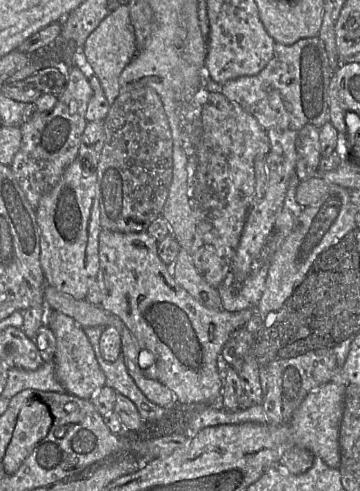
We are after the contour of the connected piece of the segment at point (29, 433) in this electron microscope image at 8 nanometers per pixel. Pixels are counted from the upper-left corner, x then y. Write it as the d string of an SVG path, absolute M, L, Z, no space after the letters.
M33 401L23 406L3 457L6 474L16 473L33 448L47 435L51 424L52 416L46 404Z

